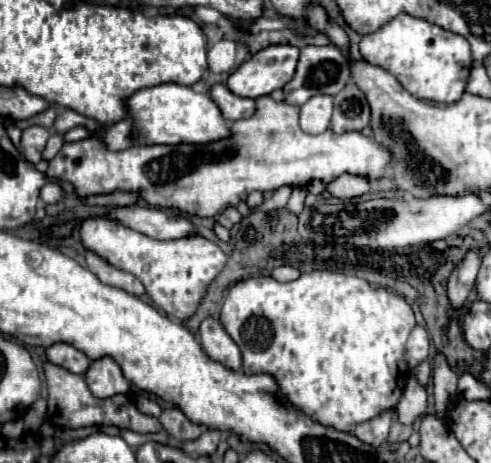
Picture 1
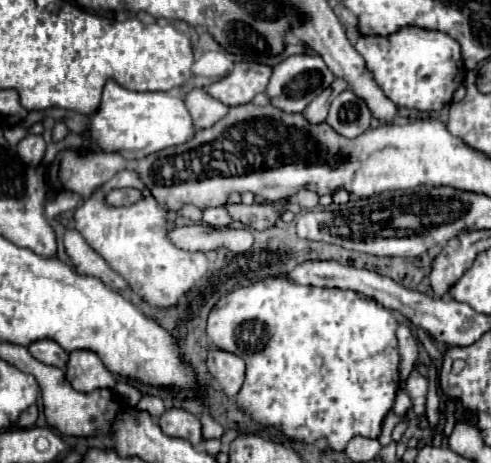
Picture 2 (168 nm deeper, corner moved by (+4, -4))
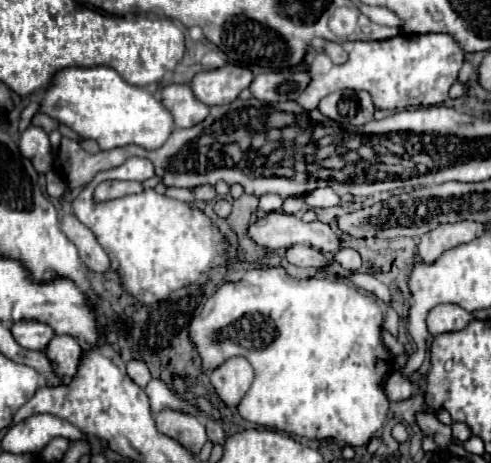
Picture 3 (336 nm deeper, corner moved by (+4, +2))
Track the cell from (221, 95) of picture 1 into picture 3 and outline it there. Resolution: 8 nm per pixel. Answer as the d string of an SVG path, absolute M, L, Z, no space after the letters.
M167 85L159 91L159 99L173 115L175 127L193 127L209 113L209 107L195 99L189 85Z

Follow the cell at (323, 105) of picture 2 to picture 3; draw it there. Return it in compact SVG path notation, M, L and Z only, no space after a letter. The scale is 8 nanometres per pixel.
M399 35L387 41L355 41L343 45L349 53L347 63L333 65L327 73L311 75L311 83L297 97L297 103L311 111L319 101L337 89L363 89L371 95L377 109L407 109L419 105L441 105L449 89L459 81L463 49L451 35Z

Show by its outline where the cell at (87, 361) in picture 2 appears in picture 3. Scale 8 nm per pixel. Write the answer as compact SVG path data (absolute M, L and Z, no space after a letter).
M55 335L45 347L45 355L55 375L59 375L61 379L67 379L75 375L79 359L83 357L83 347L71 335Z

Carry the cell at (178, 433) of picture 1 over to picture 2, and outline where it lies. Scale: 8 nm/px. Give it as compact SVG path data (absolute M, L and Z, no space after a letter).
M169 409L159 417L159 427L169 437L187 439L191 445L201 443L201 423L195 415L183 409Z

